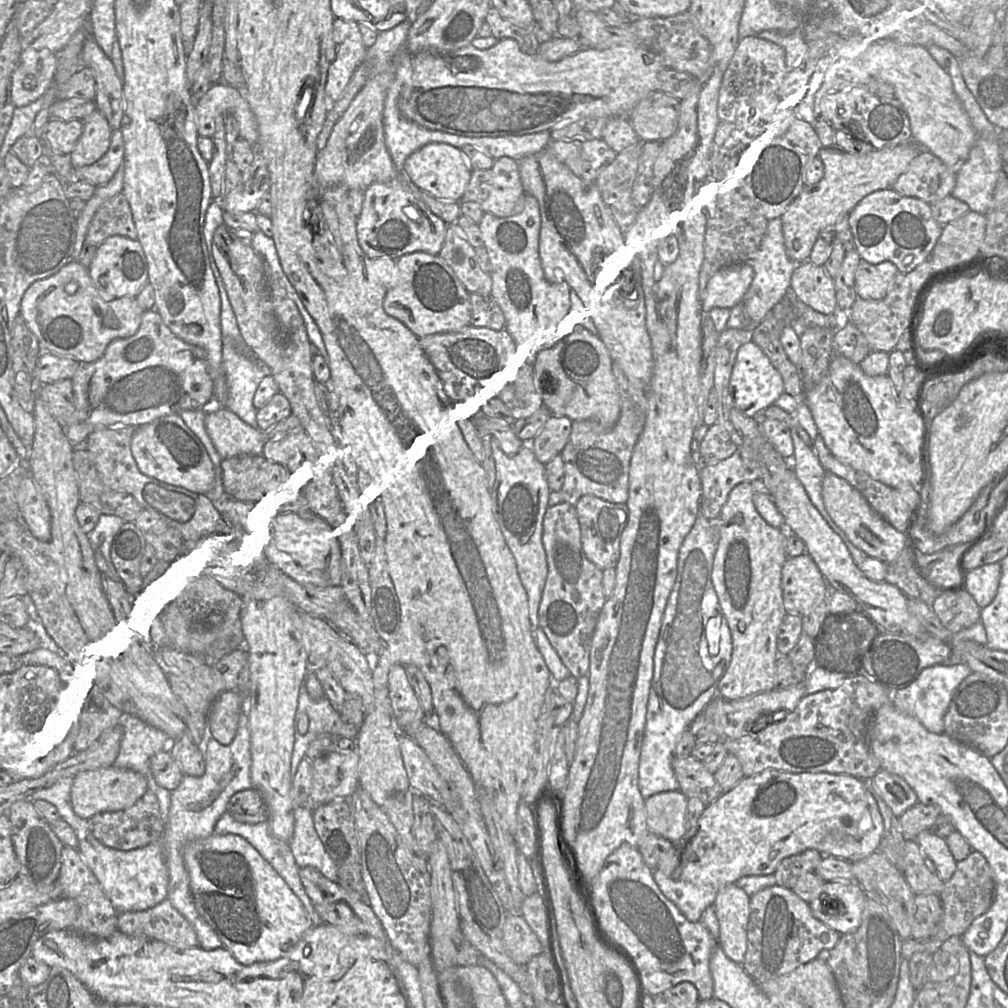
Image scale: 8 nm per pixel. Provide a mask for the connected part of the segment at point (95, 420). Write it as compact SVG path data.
M155 310L144 312L139 329L133 336L110 342L98 360L80 364L72 382L75 412L72 424L66 428L66 435L75 449L85 449L85 442L94 431L129 426L137 428L164 417L200 410L214 398L214 383L204 350L176 337Z

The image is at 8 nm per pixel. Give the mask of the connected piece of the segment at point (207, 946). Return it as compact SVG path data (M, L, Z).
M241 711L236 733L229 744L222 745L213 738L209 737L207 741L202 741L202 744L197 746L205 759L204 774L200 777L183 775L179 785L170 792L170 805L165 829L162 834L162 845L168 871L166 899L191 924L197 935L199 946L205 950L213 950L222 948L223 944L214 930L201 918L192 903L189 890L189 877L184 866L183 850L188 843L213 834L213 830L218 819L226 813L227 804L234 794L243 790L252 789L250 777L250 732L247 716L243 713L243 711Z

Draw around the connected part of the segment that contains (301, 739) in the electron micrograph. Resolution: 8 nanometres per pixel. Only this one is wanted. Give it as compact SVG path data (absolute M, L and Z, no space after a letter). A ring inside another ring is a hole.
M302 686L296 715L297 736L292 754L292 775L306 758L307 750L319 735L329 734L356 739L359 728L344 722L338 709L325 696L314 699Z

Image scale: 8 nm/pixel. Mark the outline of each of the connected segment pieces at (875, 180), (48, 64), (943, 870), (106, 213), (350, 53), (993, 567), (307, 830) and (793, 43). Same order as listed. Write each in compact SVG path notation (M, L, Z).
M915 142L874 149L866 154L850 154L836 146L822 146L817 156L824 165L823 177L816 183L804 184L783 206L780 221L788 258L794 263L808 260L821 230L834 225L872 192L890 189L917 154L918 145Z
M25 49L11 76L11 100L16 108L43 96L53 85L58 68L55 52L48 49Z
M930 830L921 832L914 840L923 855L930 859L939 879L946 882L956 869L957 861L951 854L944 838L934 835Z
M122 193L103 203L96 211L87 231L86 243L97 248L112 236L137 239L131 207Z
M335 18L333 41L335 56L330 62L325 85L325 103L328 110L338 101L357 68L364 63L367 52L359 24L355 21Z
M999 562L985 564L965 571L962 587L982 609L995 598L1001 577Z
M306 807L295 809L294 833L287 844L299 867L312 867L328 879L337 881L338 864L329 856L315 830L312 811Z
M801 28L790 33L765 32L758 38L767 40L781 47L786 55L788 71L795 71L801 67L808 54L808 46L805 43Z

